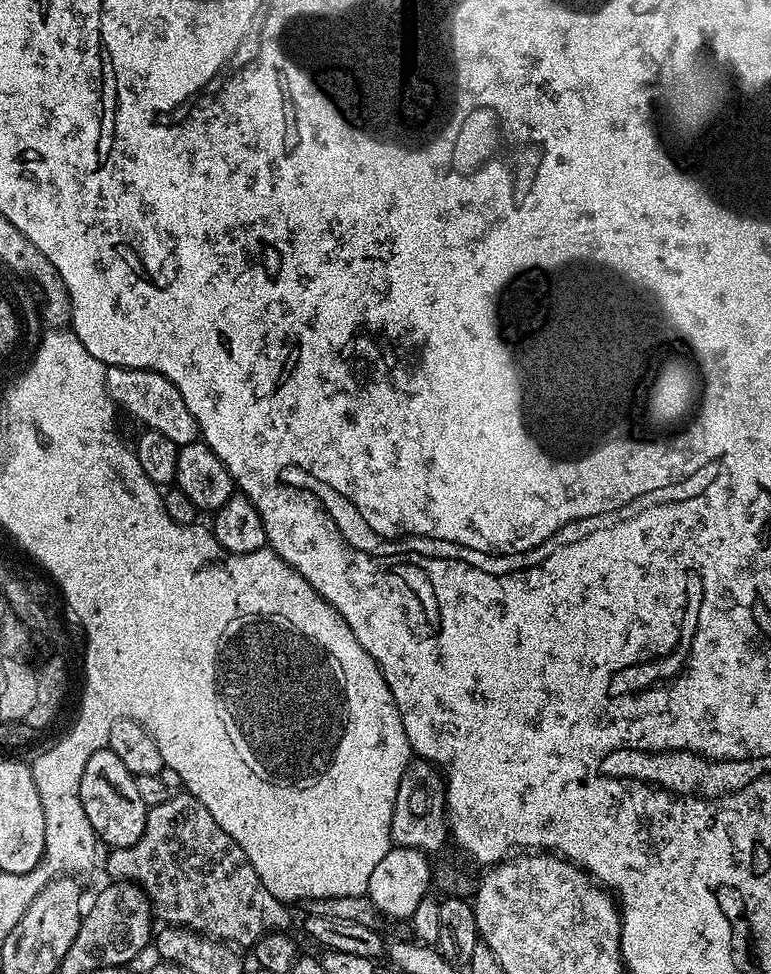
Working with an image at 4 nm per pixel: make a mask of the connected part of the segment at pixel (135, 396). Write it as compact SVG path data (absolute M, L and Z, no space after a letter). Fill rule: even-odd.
M107 367L107 390L113 403L144 423L151 431L165 434L177 444L193 444L199 439L197 420L190 414L181 392L168 378L146 368Z

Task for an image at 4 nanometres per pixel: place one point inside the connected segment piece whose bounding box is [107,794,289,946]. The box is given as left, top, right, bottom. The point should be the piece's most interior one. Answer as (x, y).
(197, 877)

